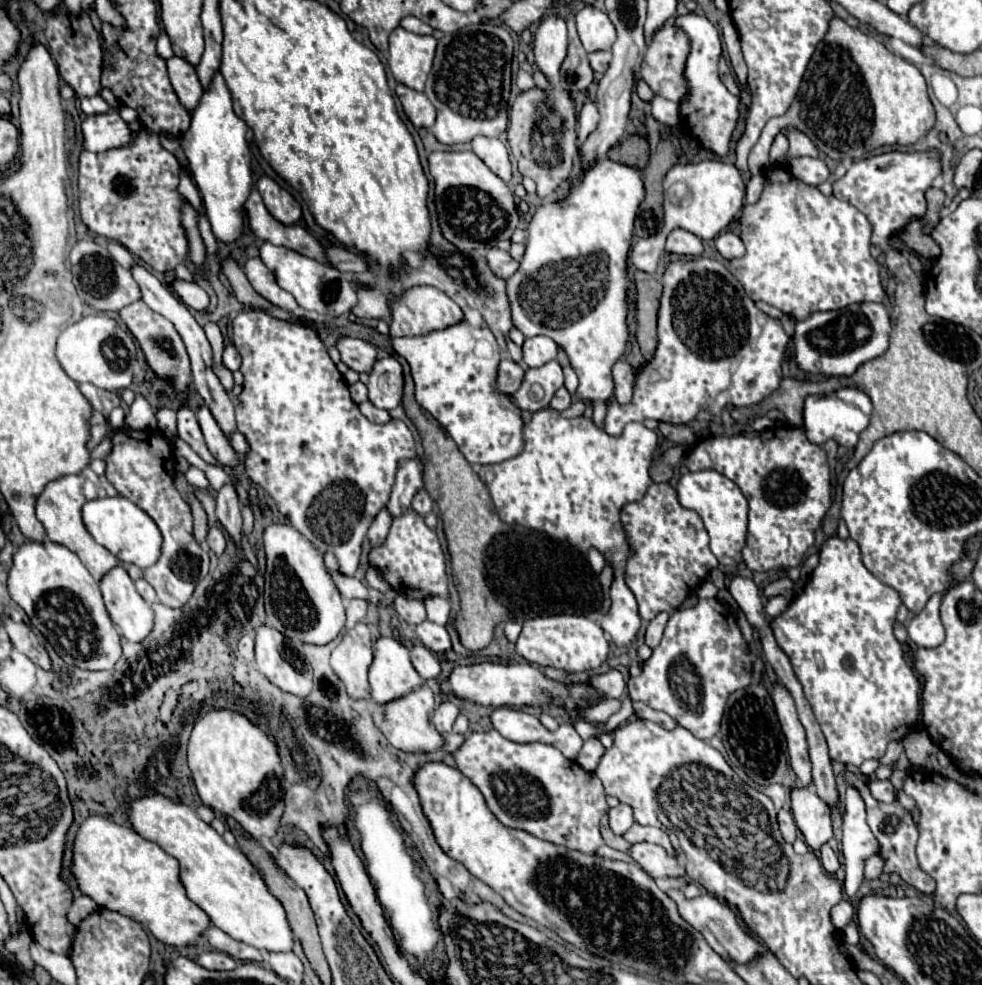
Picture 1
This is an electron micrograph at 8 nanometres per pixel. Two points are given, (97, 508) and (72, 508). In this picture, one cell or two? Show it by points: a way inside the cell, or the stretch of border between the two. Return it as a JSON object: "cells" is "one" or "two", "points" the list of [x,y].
{"cells":"two","points":[[116,495],[116,497],[89,500],[82,507],[82,515],[84,525],[90,532],[90,535],[102,547],[106,547],[116,559],[119,559]]}

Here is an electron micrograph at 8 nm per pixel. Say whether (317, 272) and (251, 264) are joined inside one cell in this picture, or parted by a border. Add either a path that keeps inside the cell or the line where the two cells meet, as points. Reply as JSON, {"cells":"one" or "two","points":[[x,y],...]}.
{"cells":"two","points":[[257,254],[264,262],[264,265],[274,274],[278,285],[288,291],[288,293],[291,293],[292,297],[296,299],[300,311]]}

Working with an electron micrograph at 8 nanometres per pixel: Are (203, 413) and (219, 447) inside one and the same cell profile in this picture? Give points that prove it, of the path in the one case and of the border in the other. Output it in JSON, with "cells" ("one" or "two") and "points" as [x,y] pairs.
{"cells":"one","points":[[208,431]]}

